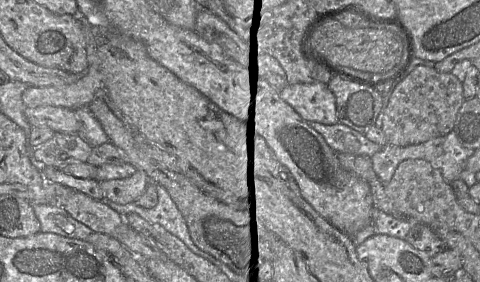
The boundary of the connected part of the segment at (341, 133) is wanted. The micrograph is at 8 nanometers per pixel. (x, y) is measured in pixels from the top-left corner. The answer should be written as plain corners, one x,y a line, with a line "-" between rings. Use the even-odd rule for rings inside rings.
319,123
309,124
313,130
317,130
337,154
349,154
352,156
371,157
380,150
381,146
369,141
364,135
351,130
343,124
325,126

